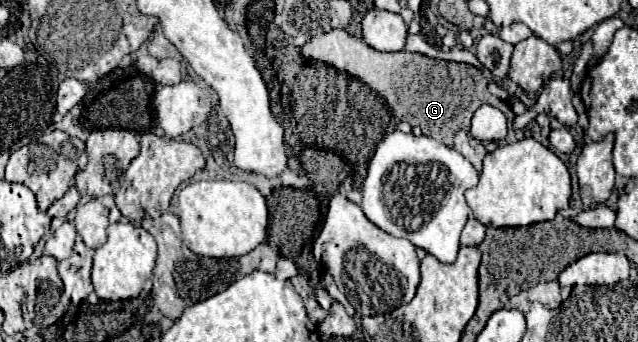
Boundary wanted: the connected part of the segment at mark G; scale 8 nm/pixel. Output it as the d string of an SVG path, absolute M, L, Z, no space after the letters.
M331 30L323 36L311 38L301 48L301 56L325 62L341 72L347 72L349 76L359 78L371 90L379 92L385 98L397 120L409 122L411 127L419 127L425 136L435 138L445 146L453 146L453 136L457 130L469 133L472 116L483 104L491 104L503 110L503 114L507 117L508 134L501 140L502 145L517 142L512 128L515 114L511 106L487 90L488 79L485 74L471 65L435 60L405 50L377 52L363 40L349 36L345 30Z

